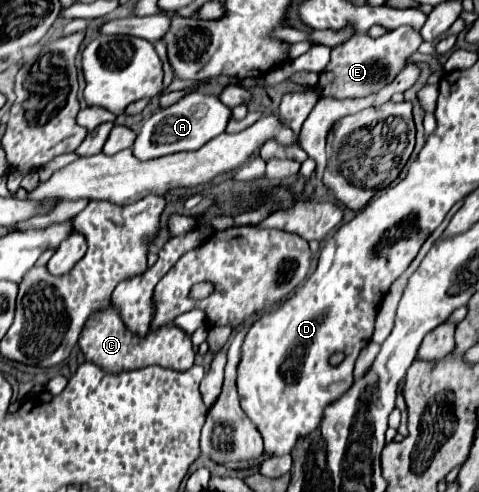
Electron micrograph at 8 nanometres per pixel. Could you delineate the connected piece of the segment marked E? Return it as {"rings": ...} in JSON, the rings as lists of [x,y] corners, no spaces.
{"rings":[[[396,28],[380,38],[370,38],[368,34],[354,34],[348,42],[332,48],[332,60],[324,72],[320,72],[320,82],[314,88],[318,96],[332,98],[362,98],[378,92],[382,86],[392,82],[396,74],[406,66],[406,58],[418,50],[422,44],[420,30]]]}

